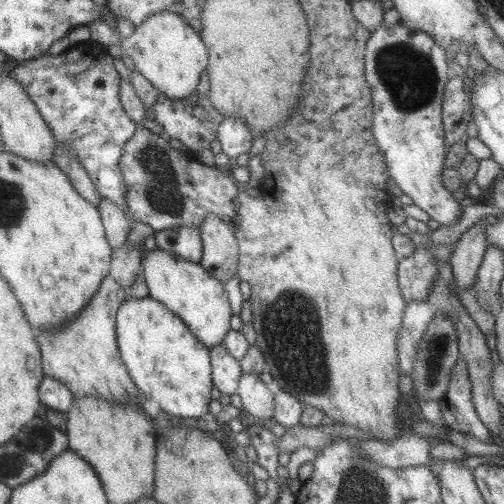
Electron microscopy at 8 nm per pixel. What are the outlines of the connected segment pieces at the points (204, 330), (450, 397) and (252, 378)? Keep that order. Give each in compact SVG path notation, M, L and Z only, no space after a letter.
M146 250L141 266L149 297L176 314L207 349L222 343L232 315L223 283L209 276L199 263L177 257L167 250Z
M459 359L450 372L444 395L438 400L441 420L445 427L470 434L479 442L495 443L496 440L473 409L470 384L467 364Z
M241 373L236 392L242 402L242 414L248 422L261 424L271 421L273 416L273 397L267 385L259 379L259 375Z

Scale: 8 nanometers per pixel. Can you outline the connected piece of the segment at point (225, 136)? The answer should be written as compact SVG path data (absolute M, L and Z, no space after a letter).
M224 117L219 123L217 138L221 151L227 158L237 158L251 148L251 131L243 119Z

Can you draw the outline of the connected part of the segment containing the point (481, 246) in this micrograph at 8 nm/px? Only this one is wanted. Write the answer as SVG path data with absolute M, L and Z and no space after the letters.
M479 220L453 245L449 263L453 273L453 282L459 290L469 291L476 280L486 250L485 224L483 220Z

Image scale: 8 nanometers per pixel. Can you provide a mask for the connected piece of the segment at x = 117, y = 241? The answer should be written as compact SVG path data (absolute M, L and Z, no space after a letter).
M100 197L99 205L97 205L97 211L104 227L105 237L108 246L115 250L126 243L128 233L132 226L121 208L117 207L115 203Z

